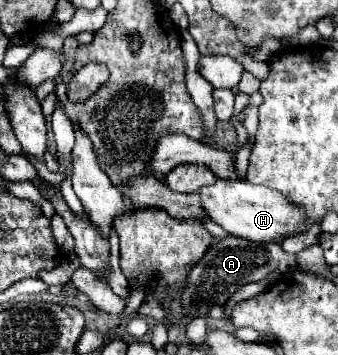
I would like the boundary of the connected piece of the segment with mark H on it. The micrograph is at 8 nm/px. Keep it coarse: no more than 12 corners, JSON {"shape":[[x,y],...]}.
{"shape":[[218,178],[198,190],[228,234],[276,242],[304,212],[280,192]]}

